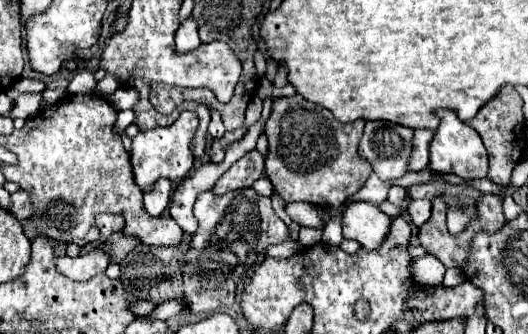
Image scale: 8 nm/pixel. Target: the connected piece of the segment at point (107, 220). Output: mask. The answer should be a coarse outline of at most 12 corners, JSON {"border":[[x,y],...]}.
{"border":[[100,214],[96,226],[100,228],[100,240],[84,246],[94,250],[104,244],[110,234],[122,230],[122,216]]}

